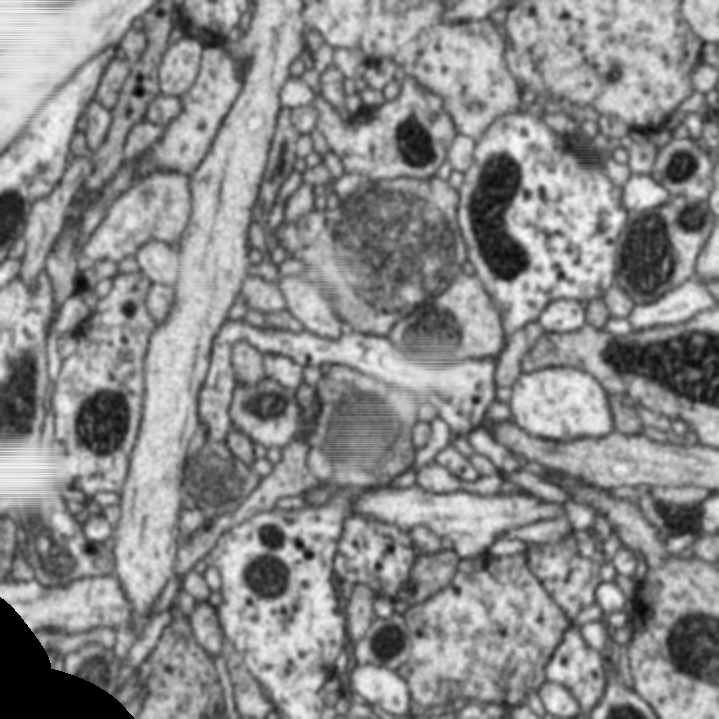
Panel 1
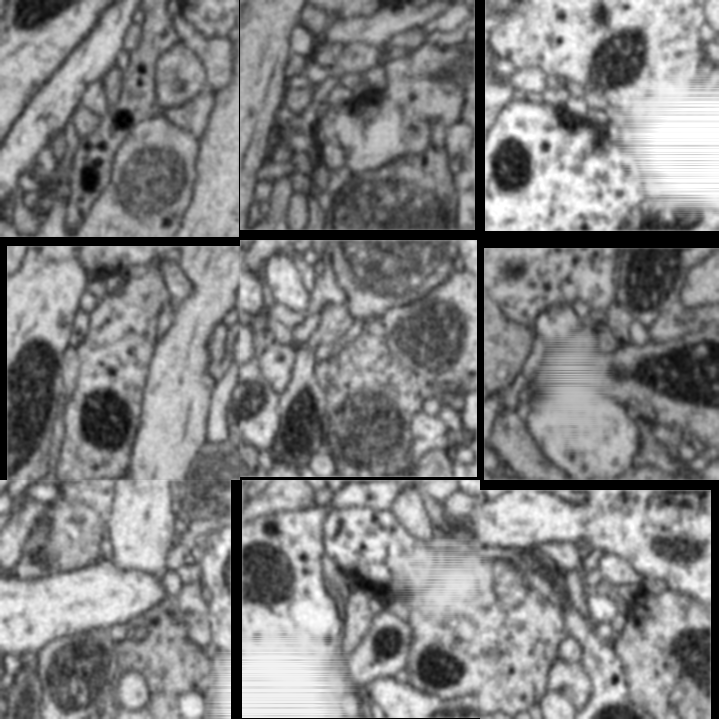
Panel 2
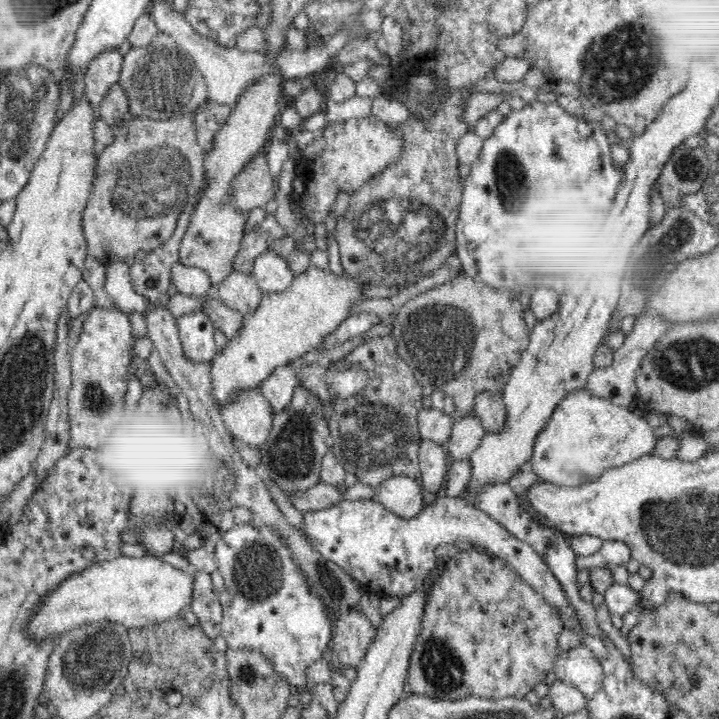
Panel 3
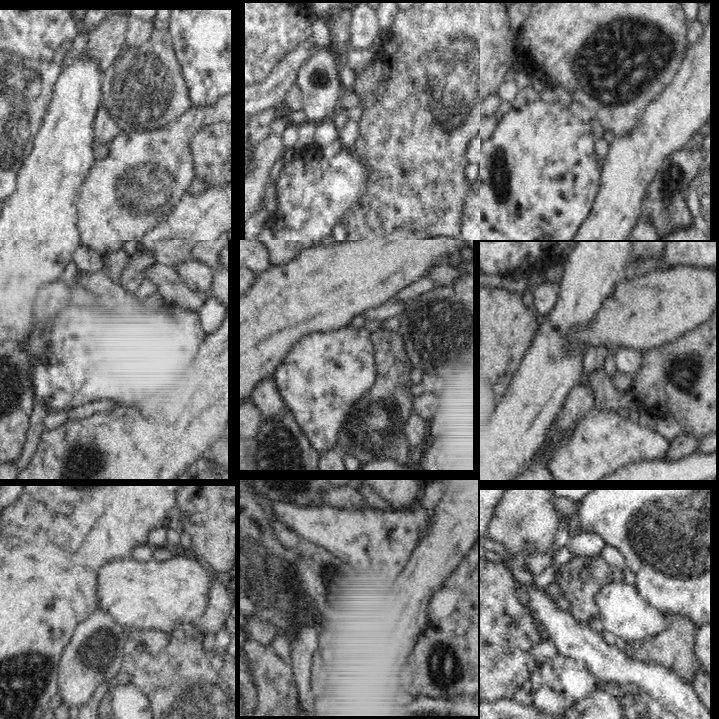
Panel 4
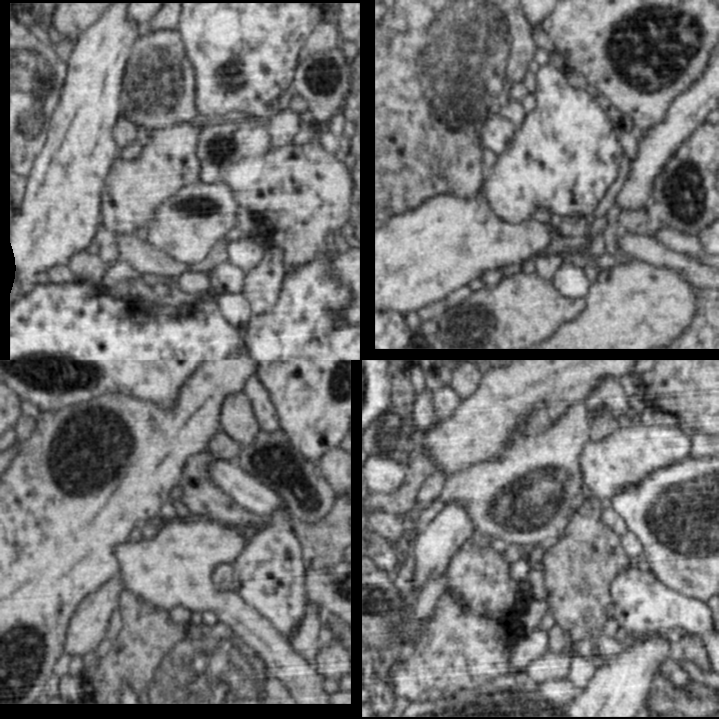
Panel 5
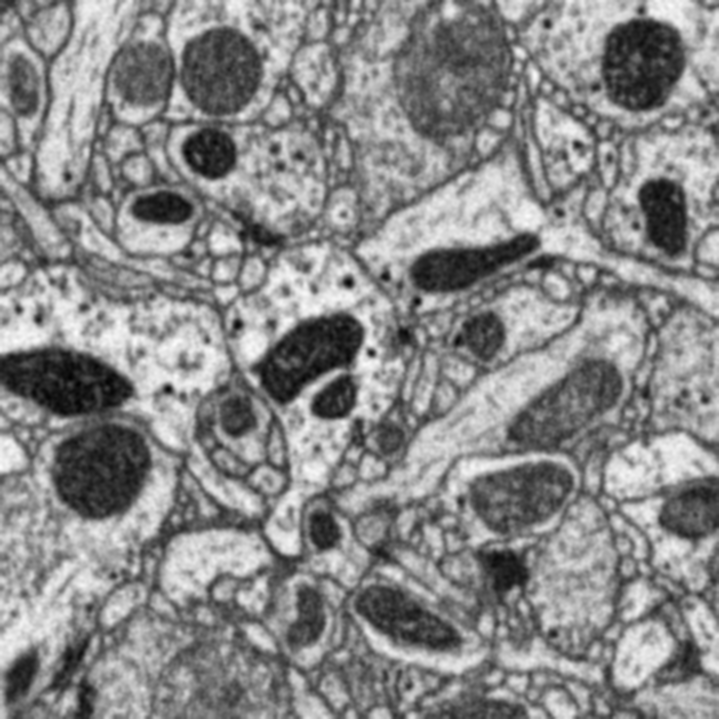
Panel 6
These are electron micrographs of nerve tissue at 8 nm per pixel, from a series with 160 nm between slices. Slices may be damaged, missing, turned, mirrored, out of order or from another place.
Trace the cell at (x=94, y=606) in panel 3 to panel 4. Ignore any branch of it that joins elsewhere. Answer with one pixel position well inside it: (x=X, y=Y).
(x=158, y=596)

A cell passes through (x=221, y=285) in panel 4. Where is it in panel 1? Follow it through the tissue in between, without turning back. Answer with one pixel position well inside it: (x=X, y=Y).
(x=260, y=296)

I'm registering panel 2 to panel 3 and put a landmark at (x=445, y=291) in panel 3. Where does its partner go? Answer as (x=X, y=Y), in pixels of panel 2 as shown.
(x=442, y=288)

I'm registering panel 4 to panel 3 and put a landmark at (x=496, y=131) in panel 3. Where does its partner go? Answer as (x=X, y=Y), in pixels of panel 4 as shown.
(x=486, y=133)

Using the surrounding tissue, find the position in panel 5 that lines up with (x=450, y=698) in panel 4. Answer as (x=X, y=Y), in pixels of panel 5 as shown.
(x=454, y=699)

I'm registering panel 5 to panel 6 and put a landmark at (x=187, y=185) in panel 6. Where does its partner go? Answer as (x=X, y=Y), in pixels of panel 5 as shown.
(x=196, y=187)

